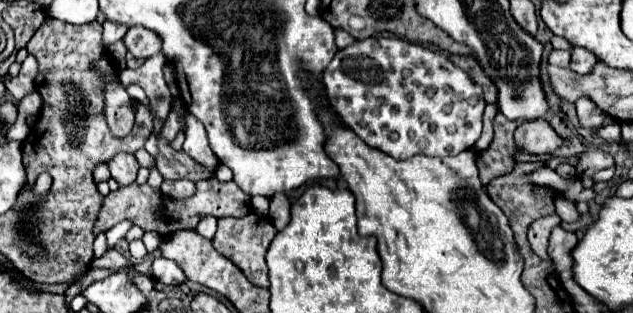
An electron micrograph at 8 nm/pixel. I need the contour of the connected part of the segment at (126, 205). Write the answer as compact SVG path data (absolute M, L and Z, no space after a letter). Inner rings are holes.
M209 178L209 180L201 180L197 182L197 192L191 198L185 200L167 200L161 192L153 190L149 184L129 184L125 188L117 188L111 190L105 196L99 220L97 220L97 234L99 232L107 232L109 228L113 228L117 222L121 220L131 220L133 224L141 226L143 230L153 230L159 232L161 236L177 232L181 228L197 228L199 218L211 214L215 218L223 218L223 216L245 216L251 210L251 196L245 194L235 182L219 182L217 178Z

